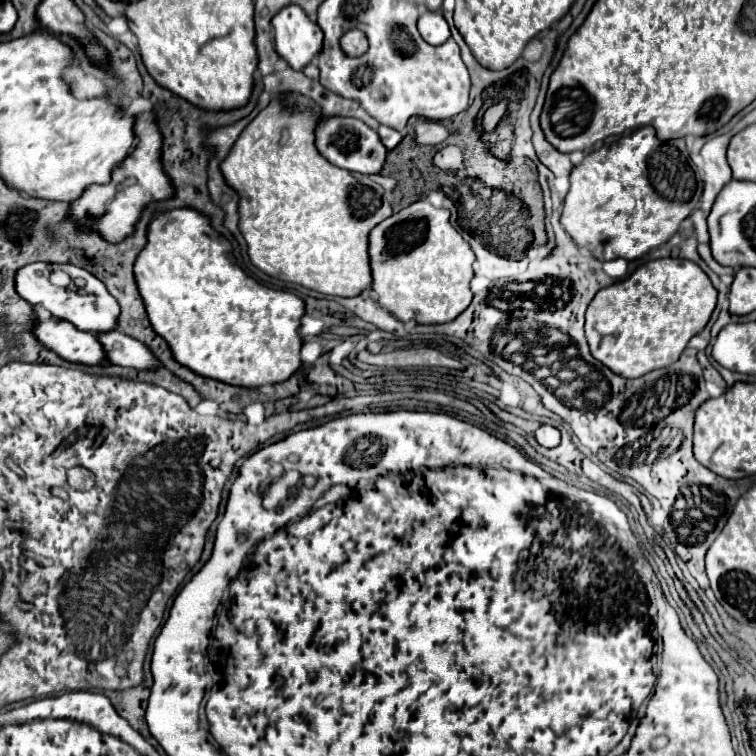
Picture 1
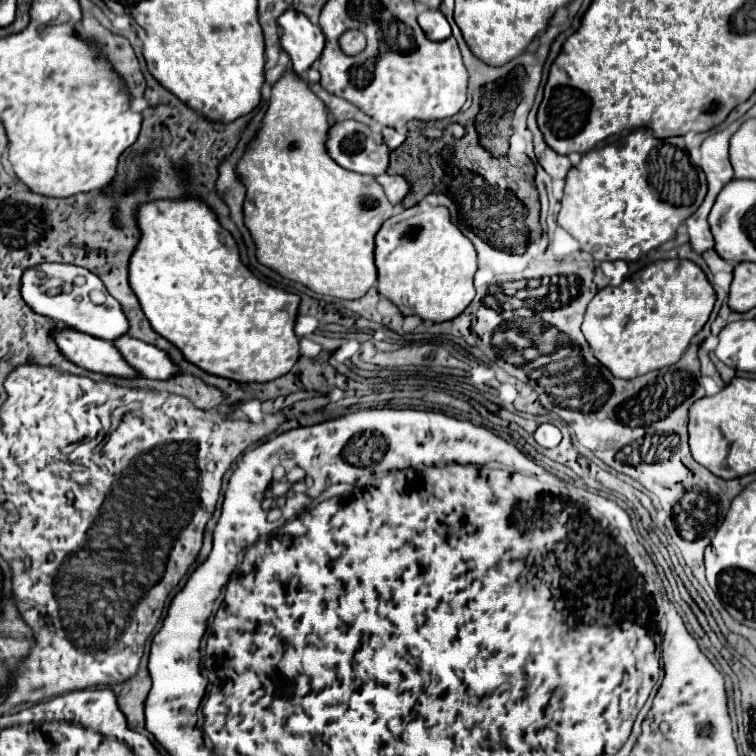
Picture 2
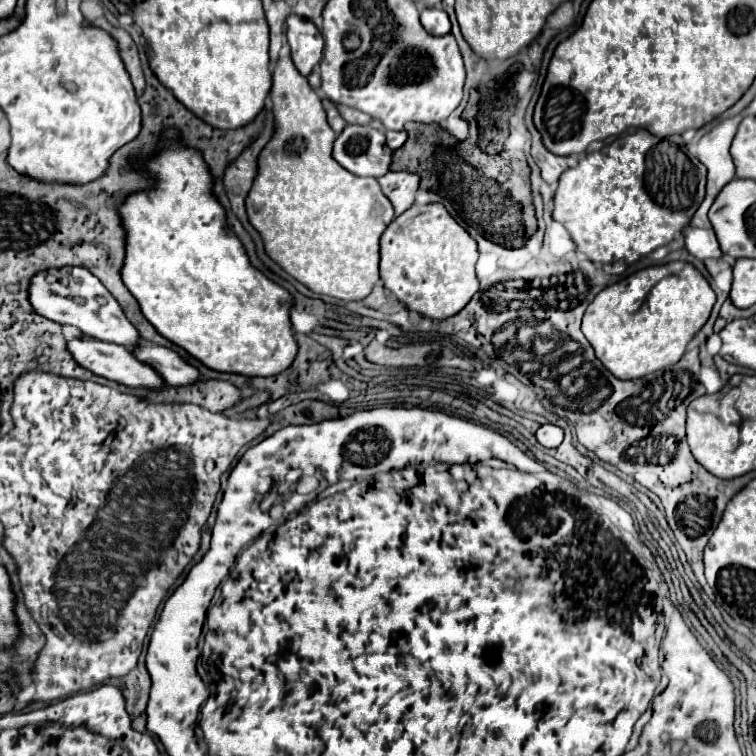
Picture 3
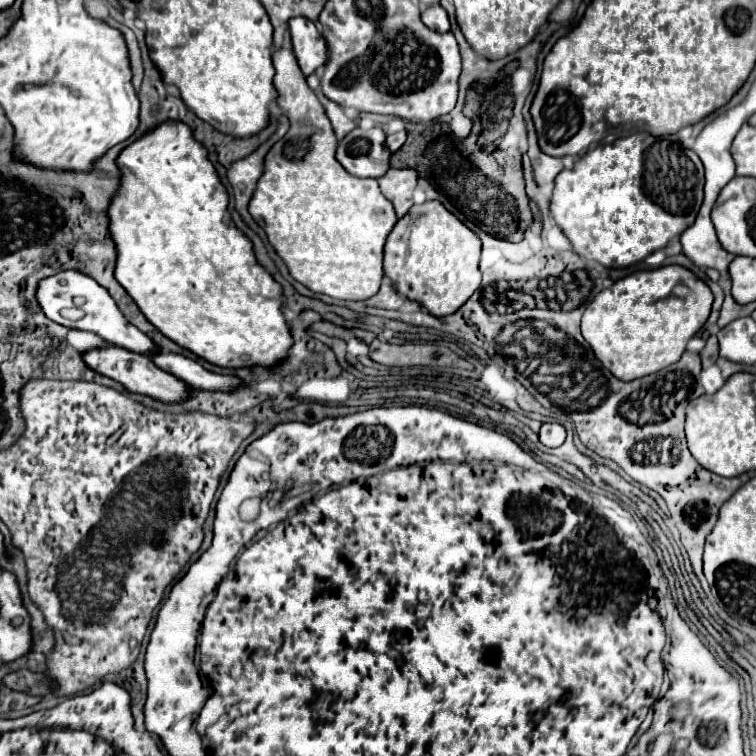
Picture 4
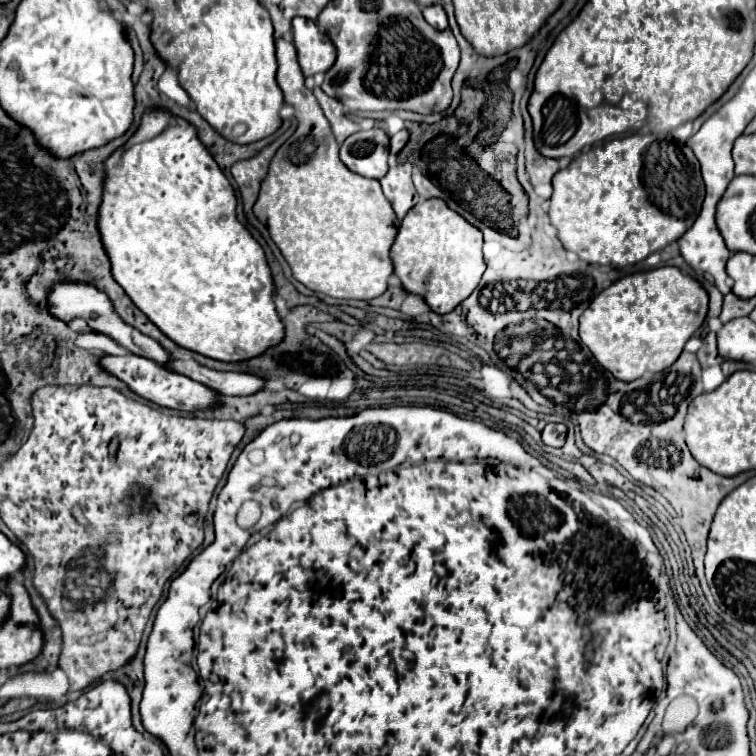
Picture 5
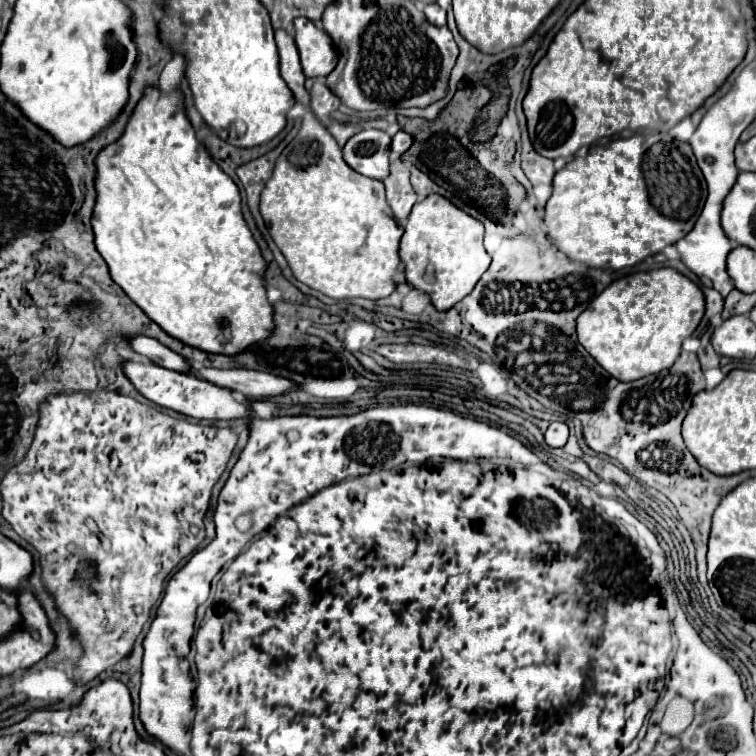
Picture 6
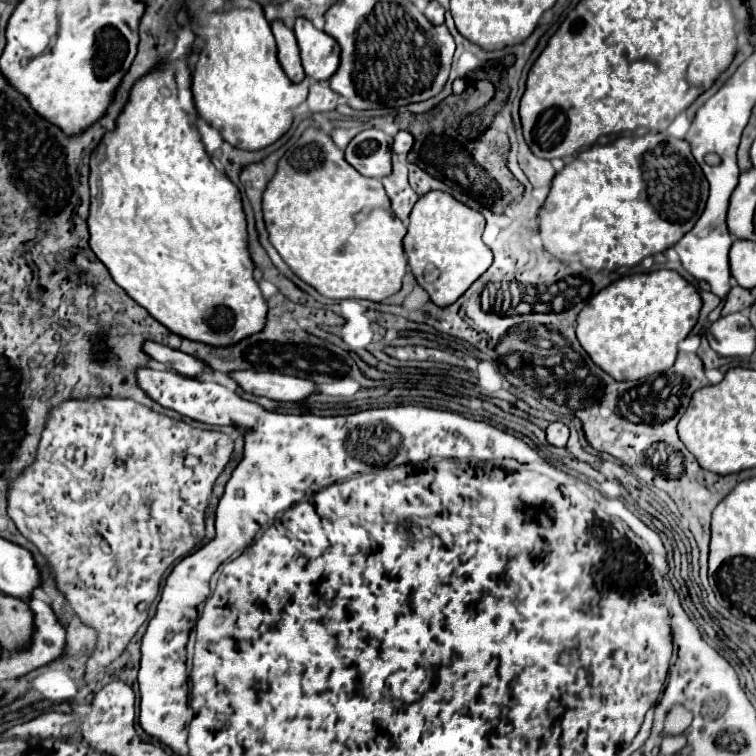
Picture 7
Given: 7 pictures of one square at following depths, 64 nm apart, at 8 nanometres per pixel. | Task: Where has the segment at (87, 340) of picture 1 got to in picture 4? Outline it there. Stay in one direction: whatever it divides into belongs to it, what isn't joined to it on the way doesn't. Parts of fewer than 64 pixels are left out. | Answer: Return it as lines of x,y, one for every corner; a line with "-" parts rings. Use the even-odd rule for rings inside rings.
110,346
104,350
88,350
84,354
84,360
92,370
96,370
98,374
104,374
112,380
118,380
120,384
124,384
124,388
128,392
134,392
134,394
144,394
144,396
150,396
150,398
166,402
166,404
184,402
192,394
192,386
184,384
184,380
172,376
170,372
160,370
148,356
140,356
140,354
128,352
128,350
118,348
118,346

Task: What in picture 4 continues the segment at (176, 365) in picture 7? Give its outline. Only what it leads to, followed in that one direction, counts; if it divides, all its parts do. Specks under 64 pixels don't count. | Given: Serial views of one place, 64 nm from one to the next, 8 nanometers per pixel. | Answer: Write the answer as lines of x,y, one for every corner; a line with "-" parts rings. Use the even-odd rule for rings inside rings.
74,270
58,272
56,276
50,276
50,278
40,282
36,296
38,296
38,302
44,310
44,314
50,320
54,320
66,328
78,328
78,330
94,332
114,346
120,346
120,348
126,348
130,352
144,354
144,356
152,356
158,350
156,344
144,332
140,332
136,326
128,324
128,320
122,316
122,312
118,310
112,296
96,280
92,280
86,274
80,274
-
64,312
74,312
74,316
66,316

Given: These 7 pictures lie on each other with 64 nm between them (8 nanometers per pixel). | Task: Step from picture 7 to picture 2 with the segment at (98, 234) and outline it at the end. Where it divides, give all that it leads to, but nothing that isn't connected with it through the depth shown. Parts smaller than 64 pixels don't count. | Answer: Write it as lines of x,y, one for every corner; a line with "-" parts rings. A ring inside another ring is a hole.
184,196
184,198
160,198
160,200
154,200
154,202
148,202
148,204
138,204
138,208
136,208
136,222
138,222
138,228
140,228
140,240
138,240
138,244
136,244
136,248
134,248
132,256
130,256
128,282
130,282
132,292
140,300
142,312
146,314
146,318
152,324
152,328
160,336
164,336
176,348
180,348
188,362
196,364
198,368
206,370
208,374
232,378
236,382
268,382
268,380
276,380
276,378
280,378
280,376
284,376
286,372
292,370
292,366
296,364
296,360
300,356
298,338
294,334
294,320
296,320
296,312
298,312
300,298
296,294
290,294
290,292
282,290
282,288
274,288
274,286
262,282
260,278
256,278
242,264
242,258
240,258
240,250
238,250
236,240
232,238
230,232
226,232
220,226
216,212
208,204
204,204
204,200
198,200
196,196

